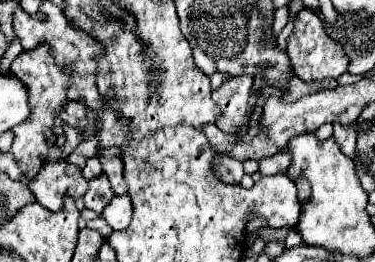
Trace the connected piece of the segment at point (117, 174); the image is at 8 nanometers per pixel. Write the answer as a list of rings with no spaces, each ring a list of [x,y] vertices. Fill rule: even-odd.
[[[110,147],[110,149],[102,149],[98,153],[100,161],[102,161],[102,169],[110,179],[112,191],[116,195],[124,195],[128,193],[126,181],[124,181],[124,163],[122,163],[122,153],[118,147]]]

